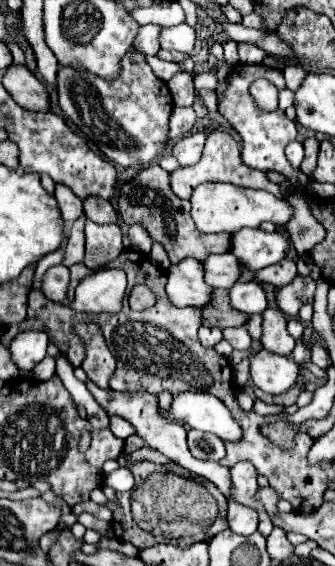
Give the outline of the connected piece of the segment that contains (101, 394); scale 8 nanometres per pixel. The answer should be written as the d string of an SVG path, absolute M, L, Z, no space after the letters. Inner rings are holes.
M92 381L86 383L88 391L94 395L94 399L98 401L98 405L108 413L108 415L120 415L124 419L128 419L134 427L136 427L136 433L146 439L146 445L160 451L162 455L166 455L168 459L172 459L174 463L182 465L184 469L188 469L190 473L198 475L198 477L204 477L208 481L212 481L220 491L222 495L228 499L228 501L234 501L232 497L232 481L230 481L230 471L218 463L210 463L210 461L198 461L196 457L192 457L188 445L186 445L186 431L182 425L178 423L172 423L168 419L164 419L160 413L158 413L158 399L156 395L150 395L150 393L136 393L136 395L130 395L130 393L116 393L112 389L104 391L100 387L96 387Z

